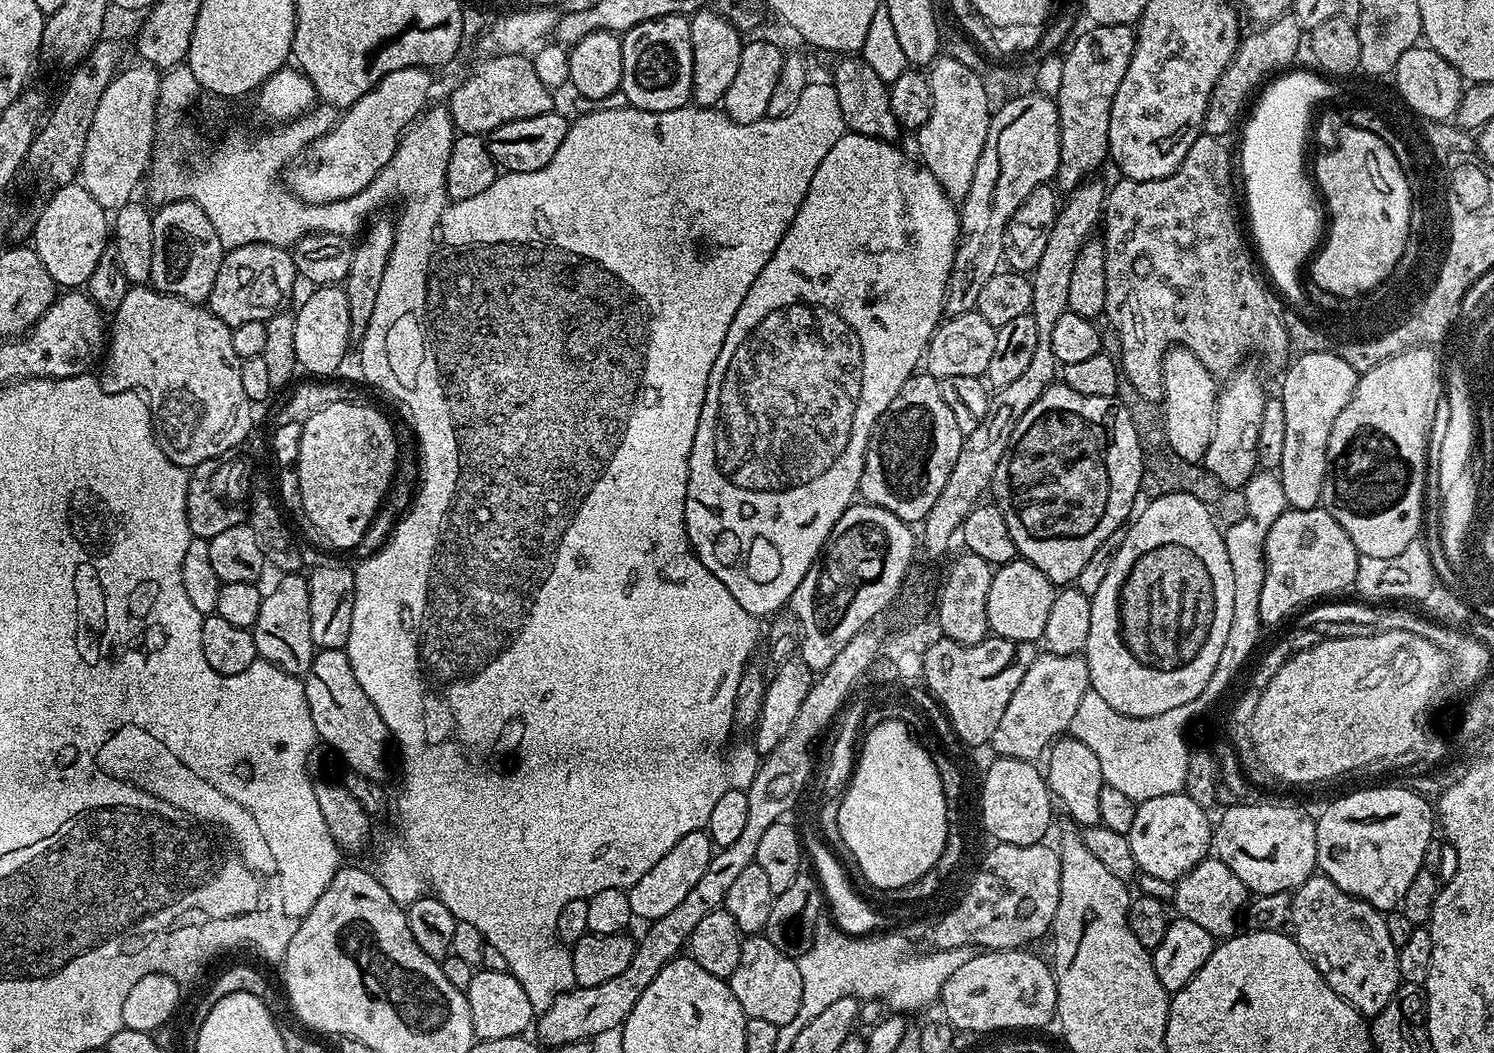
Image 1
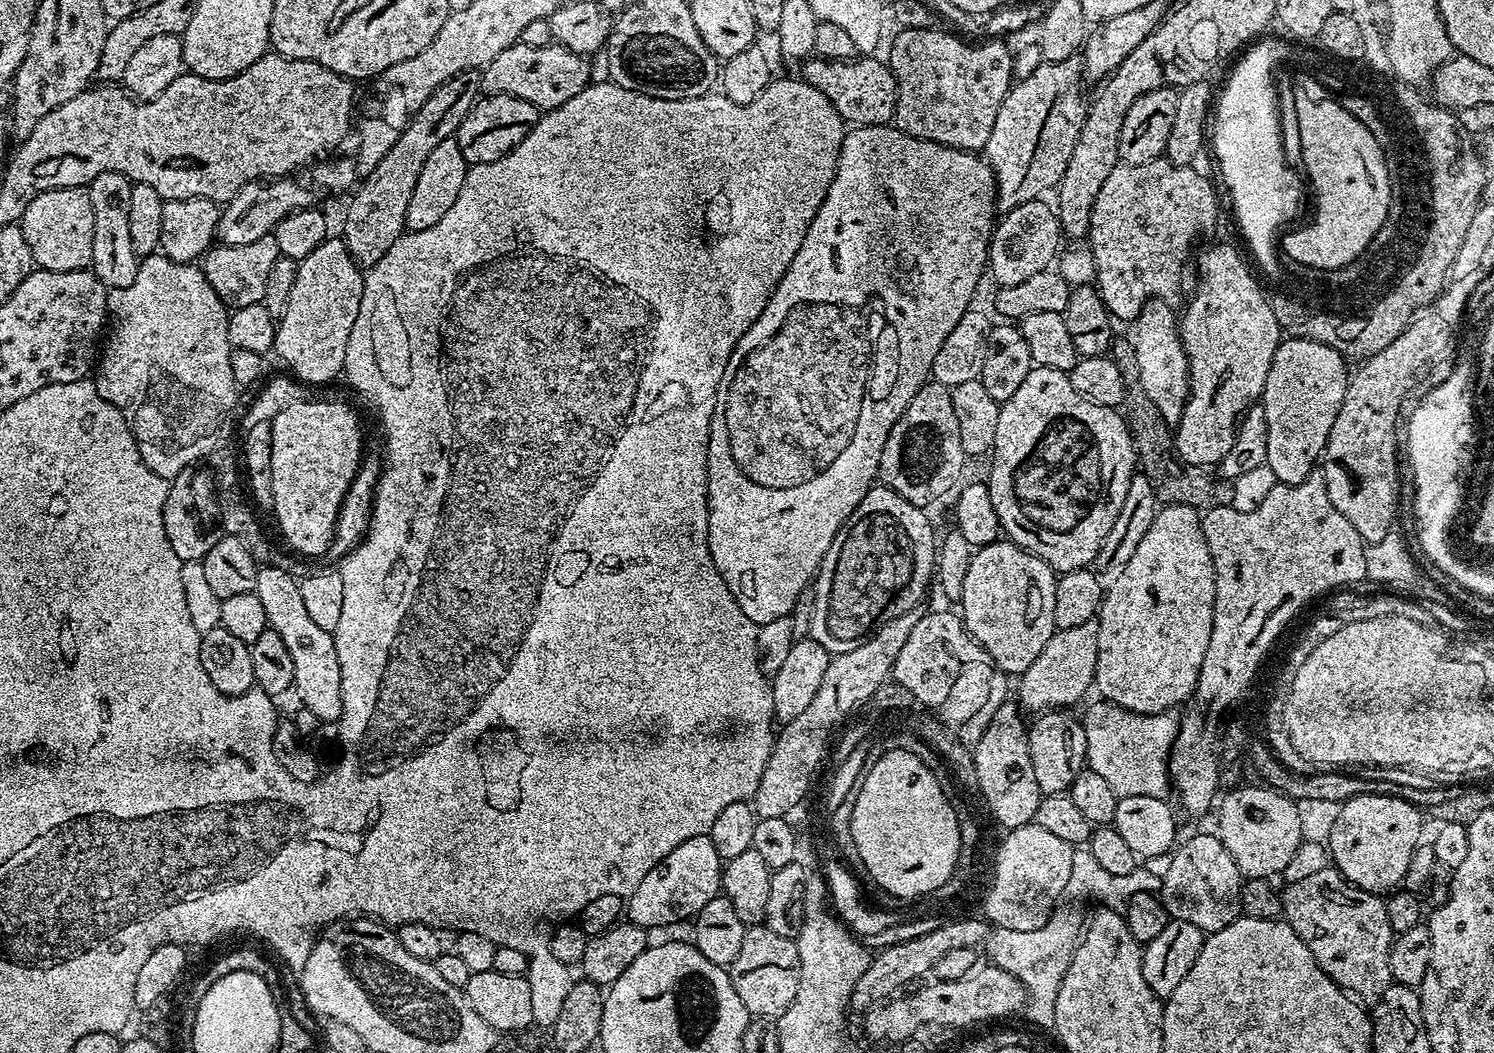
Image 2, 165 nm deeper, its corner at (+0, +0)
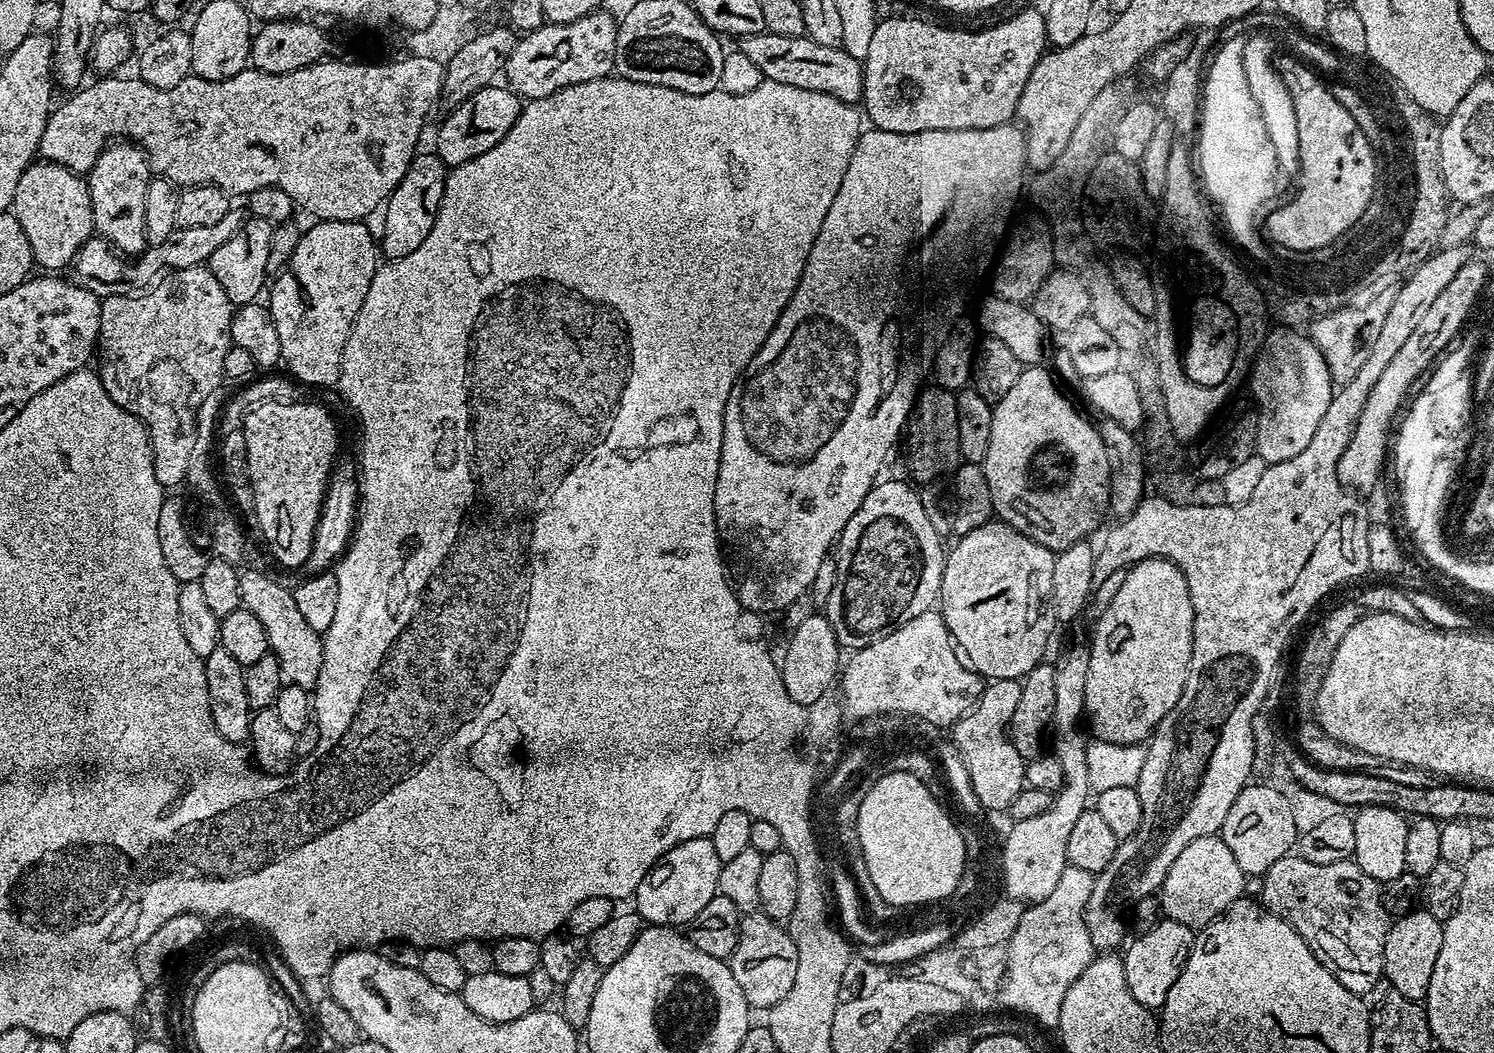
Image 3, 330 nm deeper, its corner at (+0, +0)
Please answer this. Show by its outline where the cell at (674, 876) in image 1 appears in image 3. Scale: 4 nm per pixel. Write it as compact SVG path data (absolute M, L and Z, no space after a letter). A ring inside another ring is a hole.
M711 836L690 838L690 842L682 842L678 846L674 846L674 850L667 852L650 869L646 878L642 878L642 882L638 882L634 897L635 911L640 913L640 917L648 926L687 926L691 924L692 919L706 906L706 902L710 902L710 898L718 895L720 866L721 862L714 850L714 842Z

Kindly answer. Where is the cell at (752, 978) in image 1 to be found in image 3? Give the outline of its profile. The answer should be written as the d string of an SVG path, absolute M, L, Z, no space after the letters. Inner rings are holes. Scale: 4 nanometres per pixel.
M757 910L740 918L738 946L730 957L732 973L742 986L742 994L753 1009L770 1010L786 994L790 994L790 986L794 986L794 978L798 974L798 950L790 938L787 927L774 921Z

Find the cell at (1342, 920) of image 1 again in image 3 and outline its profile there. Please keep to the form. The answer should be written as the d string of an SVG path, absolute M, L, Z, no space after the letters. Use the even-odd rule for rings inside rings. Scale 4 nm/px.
M1298 854L1283 856L1262 877L1259 899L1265 908L1281 916L1310 946L1310 950L1350 990L1361 998L1367 997L1381 983L1384 974L1384 947L1390 917L1382 903L1381 881L1370 878L1357 866L1355 859L1339 860L1329 864L1306 862Z

